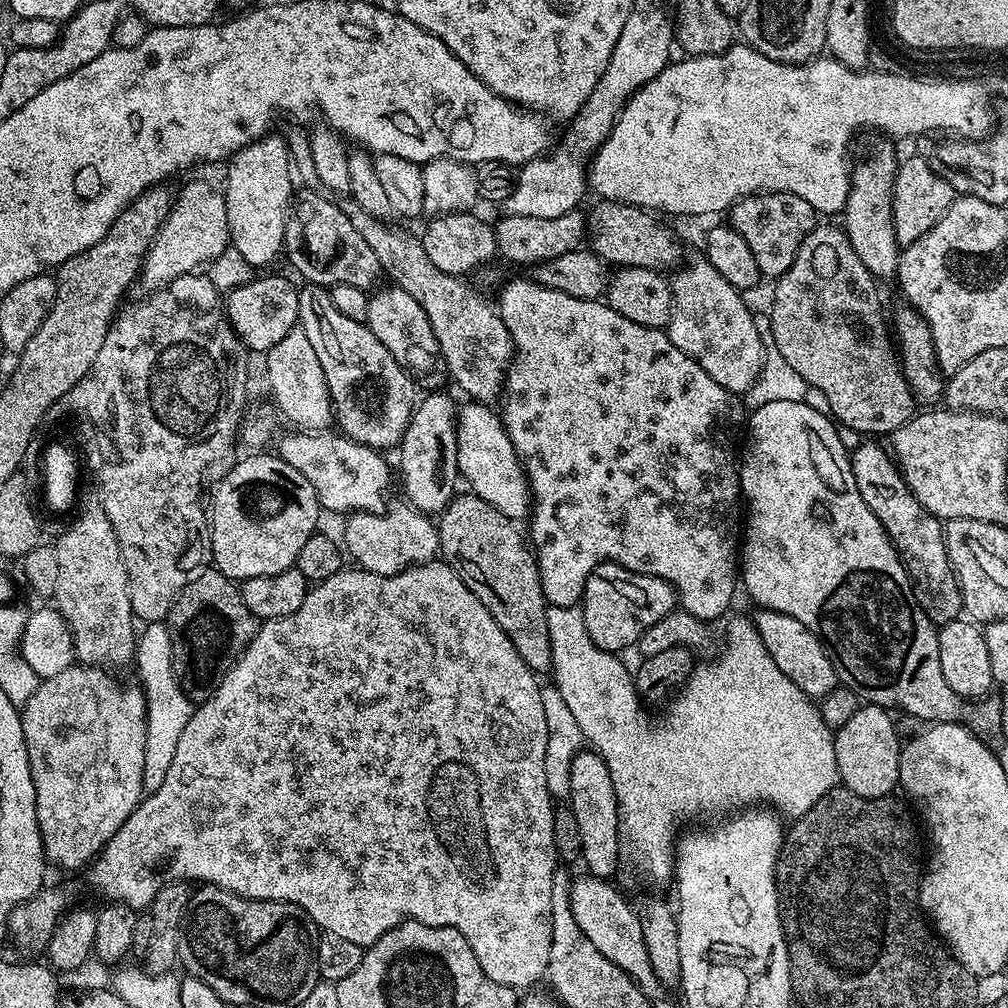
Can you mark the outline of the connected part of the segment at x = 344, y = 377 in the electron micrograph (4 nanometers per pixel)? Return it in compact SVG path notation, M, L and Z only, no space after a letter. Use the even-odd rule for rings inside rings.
M305 283L300 288L298 324L306 338L310 338L318 362L322 362L326 386L332 395L334 420L337 425L340 423L339 431L368 448L395 449L404 436L417 399L413 377L404 371L394 354L374 338L367 324L353 322L336 309L327 287Z

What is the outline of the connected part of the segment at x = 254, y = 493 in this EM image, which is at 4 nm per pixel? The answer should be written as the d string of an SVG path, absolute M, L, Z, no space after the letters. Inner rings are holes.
M244 480L236 492L228 492L228 500L210 504L211 563L215 571L237 582L282 574L282 570L295 565L298 550L302 550L306 538L318 530L316 523L320 516L318 494L300 500L296 492L288 492L288 488L280 488L280 484L268 484L268 480Z

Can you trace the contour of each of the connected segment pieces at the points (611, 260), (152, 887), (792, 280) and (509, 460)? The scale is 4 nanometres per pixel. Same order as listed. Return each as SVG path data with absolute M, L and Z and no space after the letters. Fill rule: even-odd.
M618 200L596 202L592 213L589 211L586 216L586 236L589 241L592 239L591 251L608 266L653 268L656 272L675 269L681 263L680 240L655 218L651 211L635 208L632 204L621 204Z
M443 559L427 560L425 564L412 564L393 576L367 572L359 566L345 566L338 574L330 574L330 578L309 587L302 606L298 606L298 610L294 610L294 614L286 614L286 618L263 621L257 627L254 638L245 648L244 653L237 658L232 669L224 675L222 682L214 690L214 694L209 700L203 701L193 711L190 722L186 722L186 730L182 730L182 738L178 738L178 747L174 749L174 762L170 762L170 771L166 774L162 786L158 786L156 792L145 795L140 805L130 814L130 818L126 818L124 825L116 831L114 838L110 838L104 851L91 865L93 868L88 880L96 887L98 895L105 896L103 898L105 901L119 902L137 910L151 909L157 894L169 882L200 880L196 882L204 886L225 888L227 892L233 892L242 898L277 900L298 906L302 910L306 910L306 914L310 914L310 918L316 923L316 927L320 929L321 933L338 934L338 938L347 938L349 942L354 942L363 949L378 942L378 938L382 938L382 934L386 934L404 920L417 920L426 926L453 928L458 930L458 934L462 934L462 938L466 938L466 942L470 942L470 946L474 950L474 958L478 958L478 966L482 966L486 978L494 978L494 982L517 990L531 989L533 986L539 985L536 983L539 980L543 981L548 975L550 942L552 941L554 874L558 867L553 832L554 799L548 792L546 784L547 728L545 711L542 708L542 684L536 680L539 680L537 673L533 672L530 666L522 660L522 655L518 654L518 650L515 649L514 642L511 641L507 632L498 626L493 614L490 614L486 606L475 596L473 590L470 590L470 586Z
M817 226L813 228L812 233L802 242L802 246L798 246L798 254L794 258L790 270L782 273L775 284L776 289L772 292L772 309L770 309L772 344L778 350L778 354L782 354L782 358L786 358L788 365L797 374L802 374L802 378L808 383L809 388L817 388L822 390L822 394L826 394L826 402L830 402L830 413L834 417L835 423L845 428L852 428L861 434L867 434L867 432L890 434L901 428L903 424L907 424L917 411L918 401L913 396L912 387L909 386L908 380L904 376L904 369L900 366L898 352L894 347L893 339L890 337L889 327L887 330L884 326L884 308L880 305L880 292L876 289L877 277L873 276L870 270L866 270L862 258L858 258L854 246L850 246L847 234L839 227L823 228L823 226Z
M464 402L468 404L461 403L459 405L458 411L456 413L456 470L457 473L462 477L463 483L464 480L469 484L467 486L475 495L480 496L486 502L490 504L492 507L496 507L498 511L506 516L506 518L512 520L513 522L520 522L520 519L527 517L530 512L530 489L528 487L528 477L524 474L524 468L520 464L520 459L518 458L518 454L514 450L514 446L510 442L510 438L506 434L504 430L503 421L500 419L499 415L495 411L492 412L487 403L484 402Z

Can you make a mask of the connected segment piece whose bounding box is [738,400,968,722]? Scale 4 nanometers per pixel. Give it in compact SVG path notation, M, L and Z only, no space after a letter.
M795 400L794 402L766 402L766 406L758 406L751 409L750 415L747 417L746 428L748 424L748 445L743 445L742 455L738 460L738 471L740 473L740 490L742 493L743 503L746 505L746 523L742 528L742 547L740 549L740 555L738 557L738 576L742 581L742 588L748 591L750 599L756 603L756 606L760 608L769 608L774 610L778 614L790 614L790 618L798 618L798 622L802 622L802 626L806 626L809 630L816 635L819 640L824 641L825 648L828 649L834 666L836 667L836 679L841 685L850 690L854 690L861 701L869 704L876 704L879 708L887 708L889 710L895 710L897 708L900 712L905 712L908 716L917 716L920 722L926 722L929 716L948 716L948 712L968 712L968 708L965 708L967 699L958 694L954 694L954 690L950 690L950 686L946 683L946 678L942 674L942 662L938 662L938 628L937 625L932 623L931 618L926 615L922 610L922 606L918 606L916 601L916 595L912 589L912 579L908 577L908 572L904 569L904 564L900 560L899 554L896 553L896 548L892 544L892 539L886 534L886 530L882 526L882 522L878 522L878 518L870 510L870 506L866 506L866 502L862 498L862 494L858 494L858 486L856 485L856 479L852 473L852 462L850 459L849 449L842 446L842 442L838 438L836 433L837 425L833 423L831 419L825 413L814 410L803 400Z

